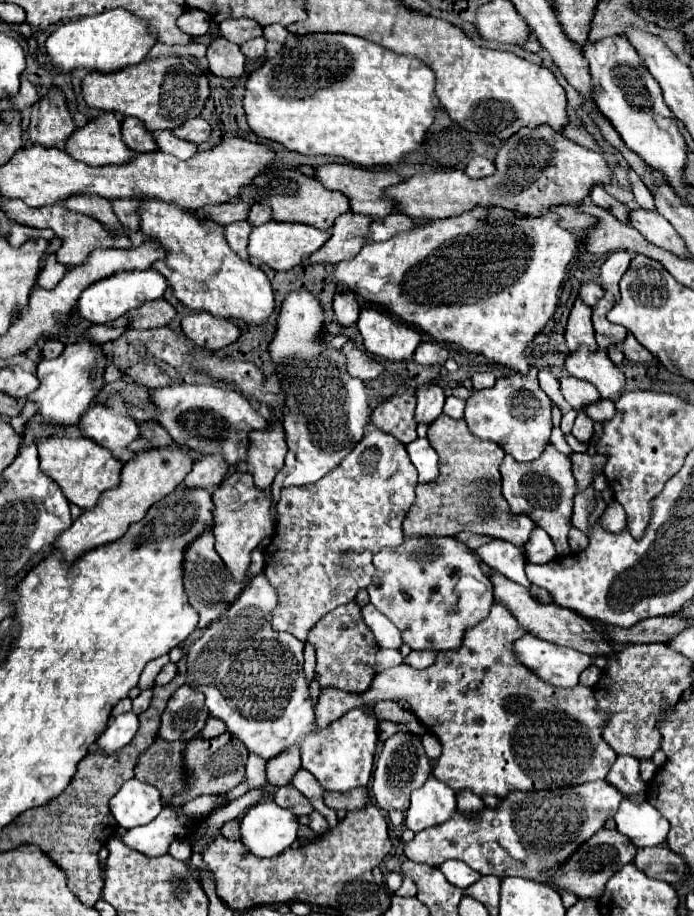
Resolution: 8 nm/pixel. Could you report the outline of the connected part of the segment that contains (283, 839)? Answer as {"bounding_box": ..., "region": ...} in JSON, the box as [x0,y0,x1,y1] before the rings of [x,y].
{"bounding_box":[241,800,299,858],"region":[[[273,800],[251,806],[241,818],[241,842],[259,858],[273,858],[297,840],[299,820]]]}

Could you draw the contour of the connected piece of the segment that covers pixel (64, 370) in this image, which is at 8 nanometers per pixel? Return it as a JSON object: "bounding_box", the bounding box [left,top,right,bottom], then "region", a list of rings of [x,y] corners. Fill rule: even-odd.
{"bounding_box":[27,342,105,426],"region":[[[77,342],[67,344],[63,354],[55,360],[41,360],[37,366],[37,378],[41,386],[27,396],[29,402],[37,404],[37,414],[45,418],[47,426],[77,426],[81,414],[89,408],[91,400],[97,396],[99,386],[103,384],[103,376],[91,376],[93,364],[99,360],[99,364],[105,364],[105,356],[99,346],[89,342]]]}

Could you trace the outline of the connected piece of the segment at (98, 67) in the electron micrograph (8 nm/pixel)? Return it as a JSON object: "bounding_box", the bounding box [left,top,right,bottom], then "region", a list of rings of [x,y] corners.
{"bounding_box":[45,8,155,74],"region":[[[115,8],[91,18],[77,18],[61,24],[47,38],[45,48],[51,64],[63,74],[73,72],[77,68],[85,68],[87,72],[111,74],[123,70],[125,66],[141,62],[153,44],[155,38],[143,20],[135,18],[123,8]]]}

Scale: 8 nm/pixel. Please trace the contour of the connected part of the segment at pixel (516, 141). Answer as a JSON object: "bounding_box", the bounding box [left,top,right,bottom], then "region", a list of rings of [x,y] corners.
{"bounding_box":[385,124,613,220],"region":[[[547,124],[537,128],[521,128],[515,132],[497,152],[495,166],[497,172],[493,176],[479,180],[471,180],[459,170],[415,174],[395,186],[385,188],[385,194],[395,202],[397,212],[413,220],[451,218],[481,204],[541,216],[551,206],[581,204],[591,194],[593,186],[605,186],[613,176],[603,154],[565,138]]]}

